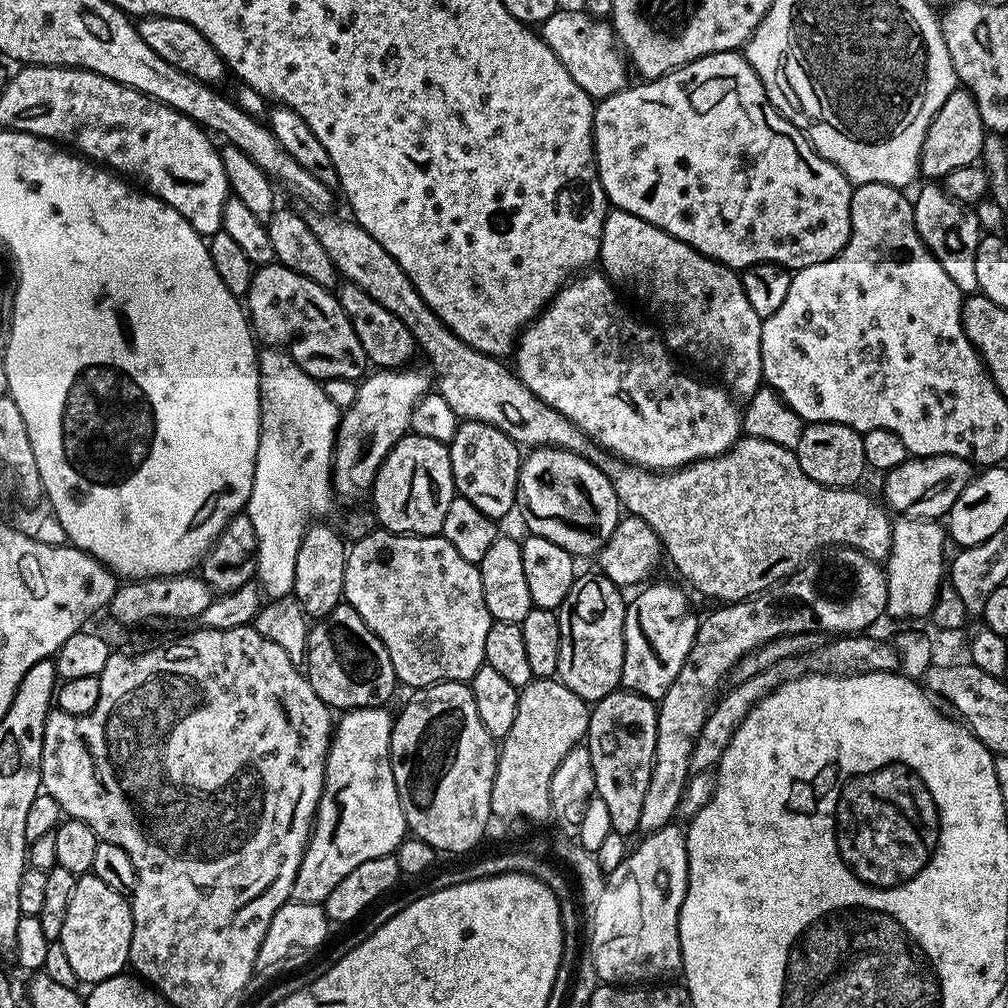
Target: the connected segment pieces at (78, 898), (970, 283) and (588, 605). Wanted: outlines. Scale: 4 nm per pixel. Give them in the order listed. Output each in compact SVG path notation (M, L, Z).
M85 874L77 879L70 906L66 906L66 922L58 943L66 950L66 958L74 969L77 981L91 986L111 976L121 975L129 967L132 937L132 905L129 897L110 890L102 878Z
M936 182L925 183L921 190L912 200L914 210L914 222L922 242L928 247L928 252L950 274L954 286L965 294L980 292L977 273L974 270L975 255L978 244L982 237L975 211L969 205L959 204L950 193Z
M593 570L589 576L577 575L570 594L561 602L560 649L556 676L578 698L595 702L621 687L624 661L624 609L626 596L610 578Z

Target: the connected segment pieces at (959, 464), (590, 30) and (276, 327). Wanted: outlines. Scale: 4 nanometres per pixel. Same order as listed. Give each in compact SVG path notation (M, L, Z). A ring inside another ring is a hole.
M912 456L883 477L882 500L893 513L897 512L897 517L939 521L947 517L950 506L954 506L973 475L973 465L957 456Z
M559 8L541 24L538 32L569 71L574 82L578 83L582 90L586 90L593 100L604 99L629 87L630 68L618 47L616 33L609 21L592 17L580 8Z
M278 263L261 264L253 271L246 297L246 315L255 335L265 345L282 348L306 374L321 382L359 381L369 371L370 361L342 310L339 299L329 289L294 274Z

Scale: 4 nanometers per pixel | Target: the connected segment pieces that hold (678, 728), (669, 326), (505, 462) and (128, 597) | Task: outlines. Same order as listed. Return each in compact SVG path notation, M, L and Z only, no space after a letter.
M839 546L829 547L827 550L821 551L819 554L804 561L804 564L787 580L780 581L779 584L768 589L767 592L762 592L758 596L752 596L748 600L740 600L737 604L726 604L723 606L716 606L708 617L699 621L696 637L694 638L694 646L690 646L690 654L686 654L686 662L682 662L682 670L678 670L678 678L674 678L674 682L670 686L670 690L666 690L666 694L658 701L658 711L656 717L658 718L658 734L656 735L656 749L654 750L654 762L650 770L650 786L646 786L646 798L642 802L642 818L640 819L639 831L647 834L658 830L662 826L673 823L677 819L680 811L680 800L683 798L684 788L688 784L691 754L695 748L696 739L699 737L703 724L706 722L708 715L711 714L713 705L716 704L718 697L721 695L722 687L720 683L723 682L727 676L733 675L736 663L739 662L743 656L750 654L754 649L762 647L766 642L777 640L779 636L789 636L790 634L802 634L803 632L822 632L825 634L864 634L869 631L868 628L881 615L882 617L887 613L886 606L886 586L888 585L888 578L885 569L881 567L877 561L872 560L866 554L862 554L853 548L842 548Z
M619 210L609 211L608 217L604 219L598 264L604 275L612 281L613 285L619 286L625 293L627 293L626 291L636 291L637 298L660 319L661 325L659 324L659 327L662 329L664 343L668 345L673 353L679 354L679 352L681 352L682 355L689 356L692 360L709 360L709 362L720 371L721 378L719 377L719 379L723 381L733 397L741 398L740 396L744 396L743 398L751 398L755 392L762 387L764 384L764 371L762 370L762 317L758 314L754 314L754 310L746 298L746 290L742 290L740 277L733 269L727 268L725 264L720 264L716 260L706 258L701 252L694 250L686 242L682 242L678 238L666 234L666 230L662 230L658 226L654 226L650 222L638 218L634 214L621 212Z
M461 420L448 445L448 453L454 486L459 496L466 498L470 506L478 506L482 514L497 522L503 521L503 516L513 514L517 507L516 491L522 461L519 444L486 422Z
M200 574L182 576L146 576L143 580L128 580L117 587L114 598L110 598L106 609L120 624L144 624L147 620L191 620L196 622L204 610L212 603L214 591Z

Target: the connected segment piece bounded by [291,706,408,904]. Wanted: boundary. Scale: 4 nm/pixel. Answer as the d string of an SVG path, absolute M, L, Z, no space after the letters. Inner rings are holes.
M387 707L379 708L353 708L345 711L344 716L335 721L334 731L332 734L332 743L328 745L328 755L324 762L324 789L320 795L320 801L316 807L316 819L312 825L312 834L308 838L308 845L304 848L304 857L298 866L298 874L294 878L294 886L292 887L291 899L298 902L306 902L307 904L323 904L325 898L330 894L330 890L334 890L334 886L338 886L338 882L342 882L342 878L346 878L346 874L350 874L350 870L355 870L357 866L362 866L362 862L370 862L370 858L382 858L383 856L393 855L396 847L406 838L408 832L408 823L404 817L404 811L400 805L398 798L398 786L396 785L397 769L392 769L392 759L394 753L392 750L392 722L393 713Z

